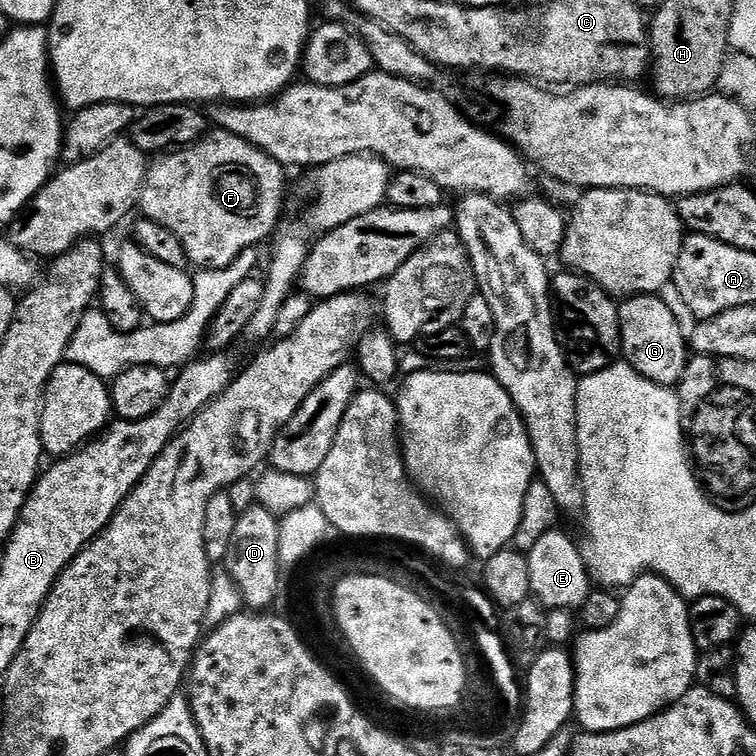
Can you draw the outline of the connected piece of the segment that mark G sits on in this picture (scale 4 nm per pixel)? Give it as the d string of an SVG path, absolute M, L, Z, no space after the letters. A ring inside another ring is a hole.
M660 294L630 296L619 305L622 326L622 360L642 378L675 389L690 359L690 340L676 312Z

